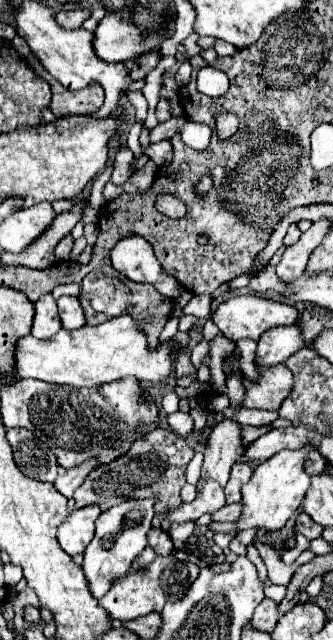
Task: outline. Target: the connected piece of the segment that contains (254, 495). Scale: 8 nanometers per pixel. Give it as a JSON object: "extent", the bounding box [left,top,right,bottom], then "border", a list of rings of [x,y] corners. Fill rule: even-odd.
{"extent":[213,442,315,548],"border":[[[307,442],[303,448],[297,450],[281,450],[273,458],[261,462],[255,470],[251,480],[241,488],[243,494],[243,514],[241,520],[237,520],[237,528],[231,534],[221,534],[217,532],[213,540],[221,546],[227,548],[231,538],[243,530],[243,528],[265,528],[265,530],[279,530],[301,506],[307,490],[309,490],[309,474],[305,472],[305,460],[309,458],[311,452],[315,452],[315,444]]]}

